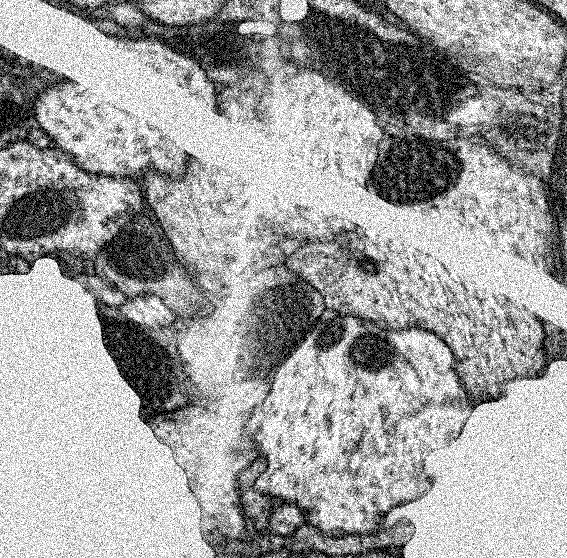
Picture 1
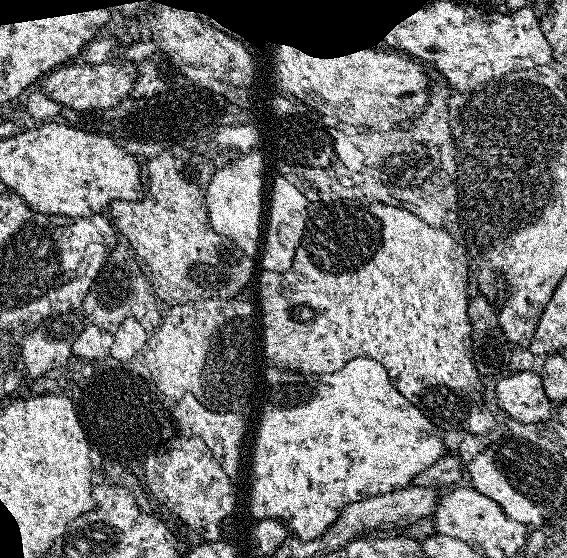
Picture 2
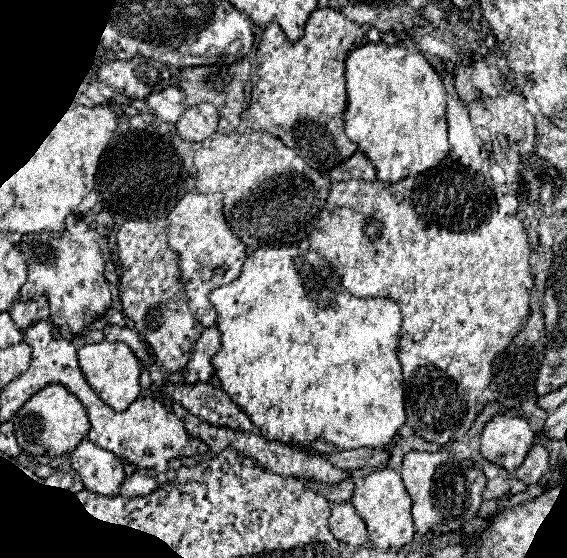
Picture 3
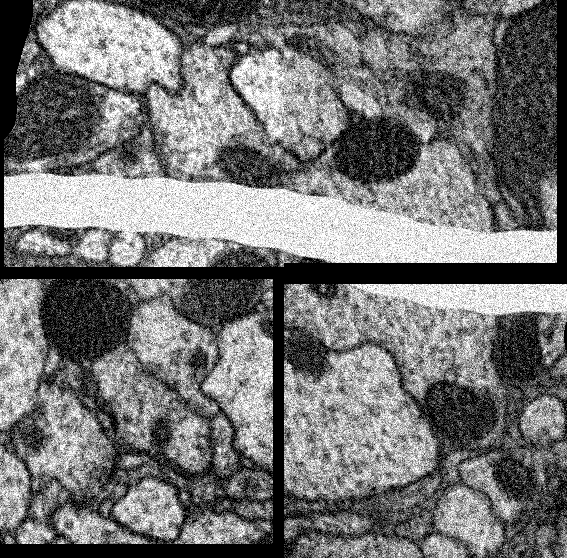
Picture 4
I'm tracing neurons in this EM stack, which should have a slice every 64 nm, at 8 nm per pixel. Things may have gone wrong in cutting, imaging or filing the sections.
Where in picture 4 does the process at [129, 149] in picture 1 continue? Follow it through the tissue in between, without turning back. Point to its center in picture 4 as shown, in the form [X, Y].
[112, 45]

